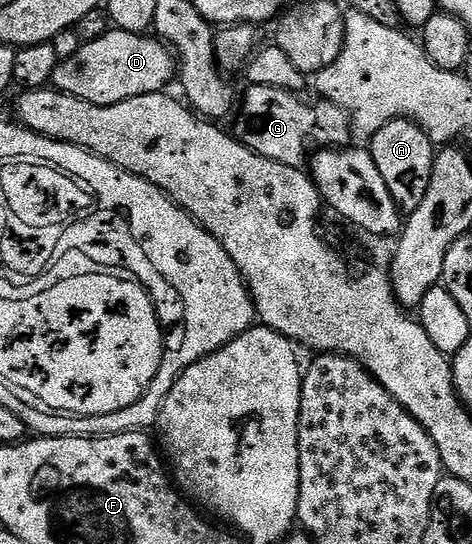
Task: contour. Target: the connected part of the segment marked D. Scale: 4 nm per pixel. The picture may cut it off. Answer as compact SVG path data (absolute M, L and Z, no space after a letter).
M115 27L109 30L93 41L85 40L74 55L61 59L52 76L51 88L86 103L113 105L126 103L126 99L138 99L138 95L165 92L167 85L177 80L178 58L159 37Z

